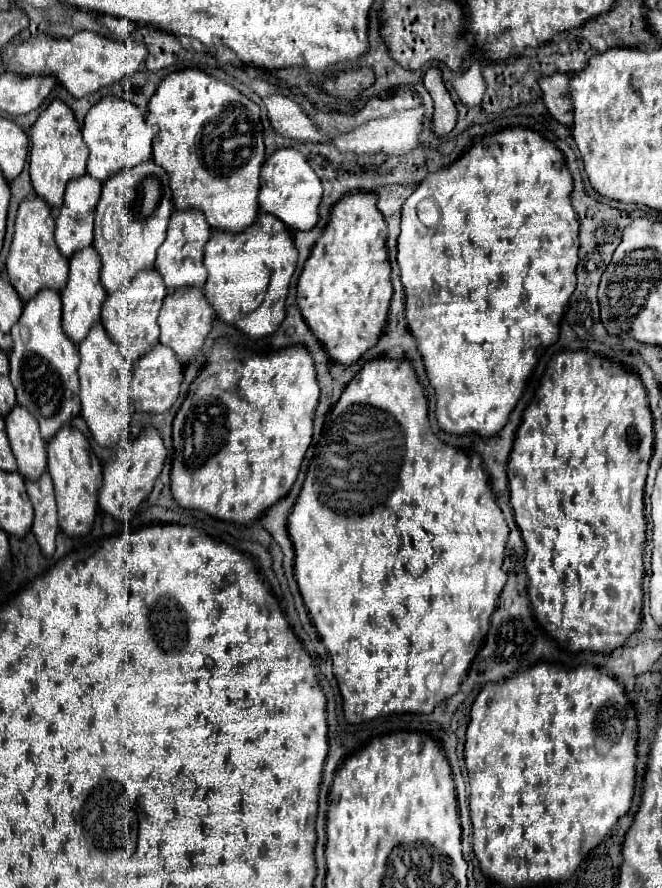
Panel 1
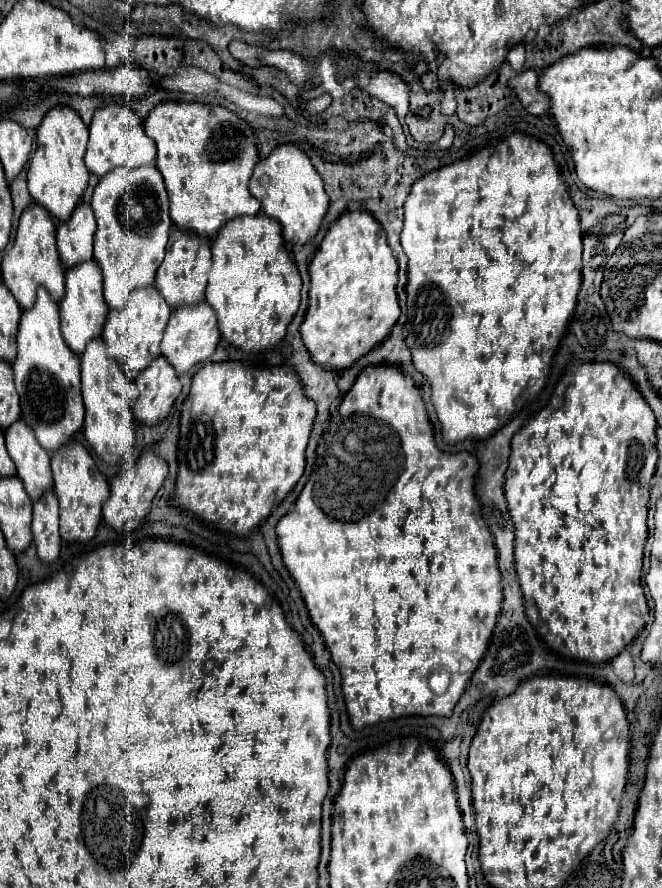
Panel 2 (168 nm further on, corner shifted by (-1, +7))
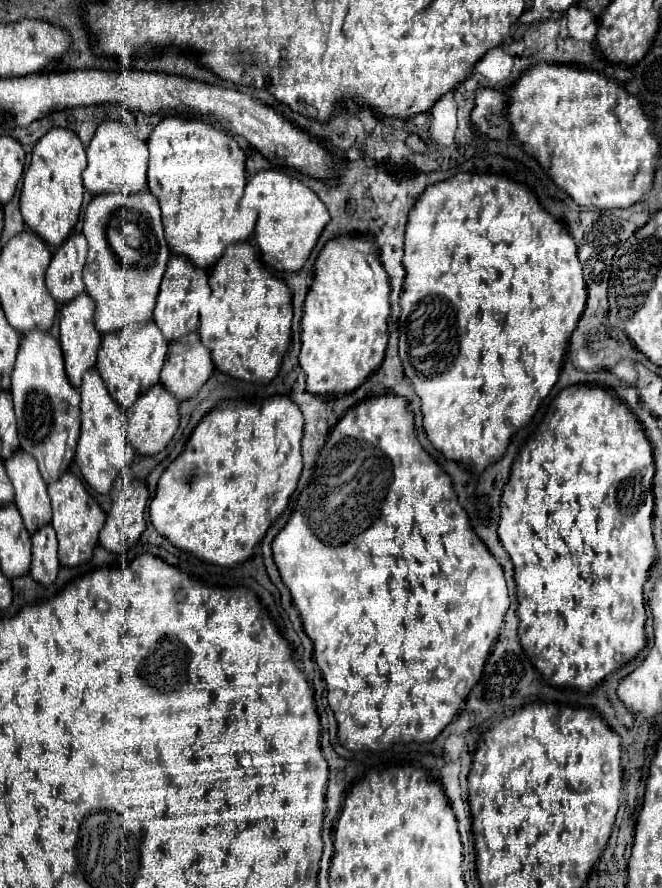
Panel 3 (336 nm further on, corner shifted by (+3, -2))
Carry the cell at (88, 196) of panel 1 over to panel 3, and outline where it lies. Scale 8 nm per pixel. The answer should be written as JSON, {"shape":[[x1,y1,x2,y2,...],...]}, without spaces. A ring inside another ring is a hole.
{"shape":[[70,234,68,240,54,250,46,270,46,288,58,304,66,304,84,292,82,270,86,260,84,234]]}

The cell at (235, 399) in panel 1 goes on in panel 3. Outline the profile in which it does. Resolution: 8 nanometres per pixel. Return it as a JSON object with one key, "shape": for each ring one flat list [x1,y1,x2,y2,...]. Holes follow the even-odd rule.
{"shape":[[272,396,250,406,216,406,194,428,184,452,158,480,158,490,150,504,150,520,158,534,166,536,176,548,210,564,236,566,246,562,296,490,302,472,302,426,302,412,288,396]]}

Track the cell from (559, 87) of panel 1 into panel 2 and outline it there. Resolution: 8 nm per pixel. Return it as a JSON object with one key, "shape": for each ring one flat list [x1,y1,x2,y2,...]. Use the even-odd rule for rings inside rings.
{"shape":[[534,67,518,73,516,77,510,79,510,87,516,91,518,99,522,101,522,105,526,107,528,113,532,115,548,115,550,111,550,97,540,91,540,83,538,83,540,75,536,73]]}

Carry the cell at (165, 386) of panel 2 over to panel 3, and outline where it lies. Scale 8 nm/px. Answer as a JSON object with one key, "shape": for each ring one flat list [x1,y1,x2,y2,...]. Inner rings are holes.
{"shape":[[160,384,150,388,136,400,136,404,128,410,128,444,142,456,154,456,162,452,172,440,178,428,178,400]]}

